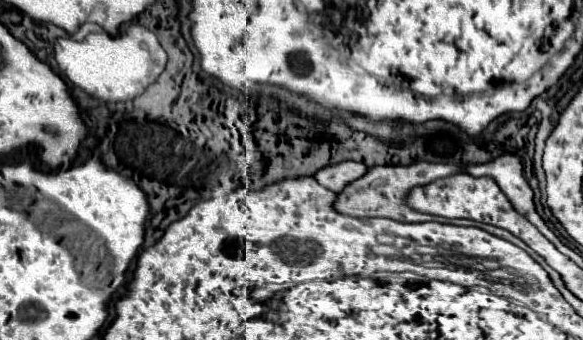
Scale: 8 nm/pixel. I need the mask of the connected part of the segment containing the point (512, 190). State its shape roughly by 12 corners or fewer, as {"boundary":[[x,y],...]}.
{"boundary":[[503,153],[469,165],[475,177],[493,177],[501,191],[551,243],[559,237],[535,209],[533,189],[519,157]]}

